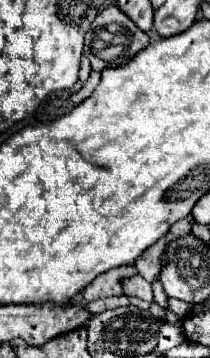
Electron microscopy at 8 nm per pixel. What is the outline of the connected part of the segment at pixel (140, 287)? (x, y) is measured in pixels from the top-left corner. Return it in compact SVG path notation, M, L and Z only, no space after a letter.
M135 275L129 281L125 281L125 295L127 297L139 297L139 299L145 299L145 301L153 303L151 283L145 281L141 275Z

